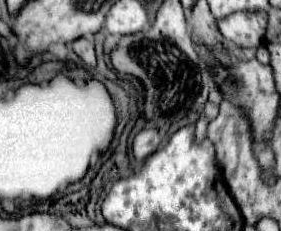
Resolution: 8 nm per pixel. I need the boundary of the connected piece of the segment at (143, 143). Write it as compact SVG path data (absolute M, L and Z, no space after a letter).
M144 128L136 134L134 144L132 144L132 152L136 160L144 160L148 158L152 152L156 152L156 148L160 146L160 136L156 128Z

